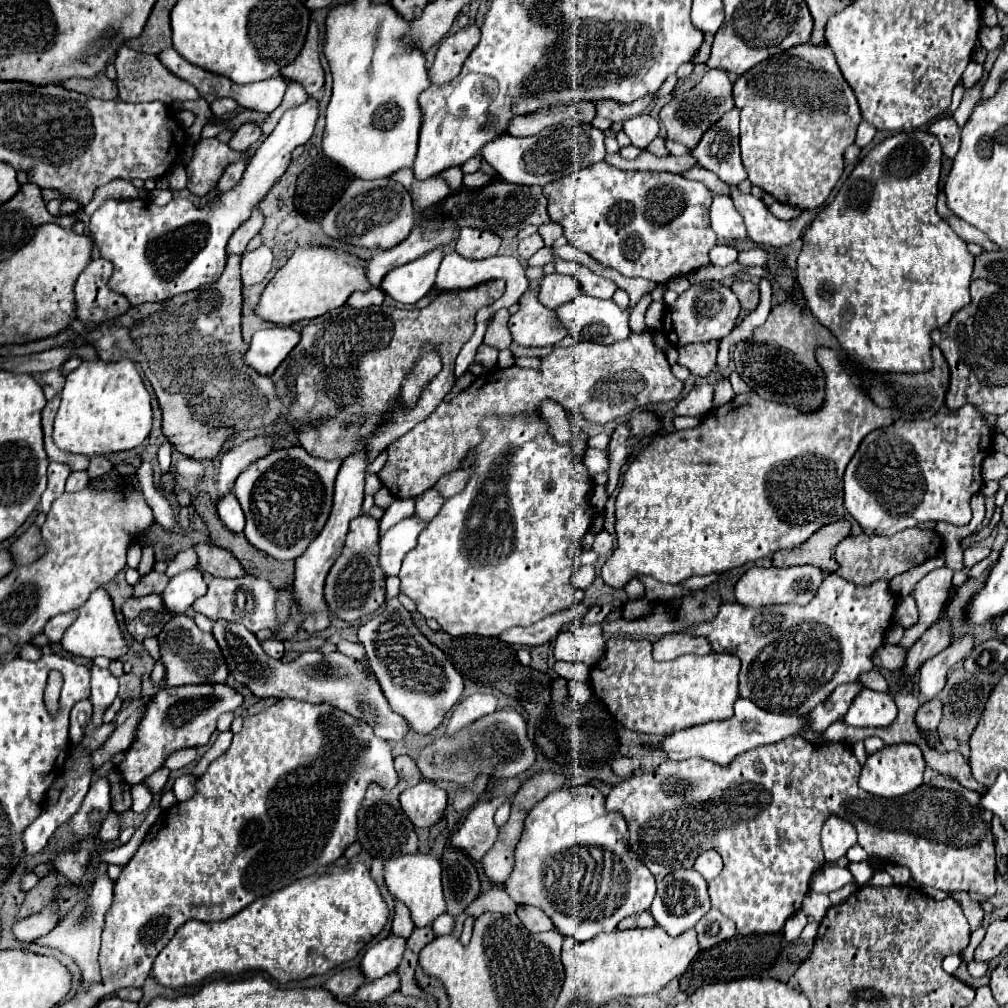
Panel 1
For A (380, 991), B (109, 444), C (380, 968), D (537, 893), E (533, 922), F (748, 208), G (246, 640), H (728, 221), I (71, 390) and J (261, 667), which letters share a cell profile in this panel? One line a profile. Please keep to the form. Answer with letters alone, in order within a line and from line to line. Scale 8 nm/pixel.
A
B I
C
D
E
F
G J
H

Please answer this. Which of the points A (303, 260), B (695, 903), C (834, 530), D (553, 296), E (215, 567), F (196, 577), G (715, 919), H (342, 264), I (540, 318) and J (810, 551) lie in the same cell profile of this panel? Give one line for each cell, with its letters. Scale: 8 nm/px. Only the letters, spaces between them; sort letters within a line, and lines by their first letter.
A H
B
C J
D
E
F
G
I

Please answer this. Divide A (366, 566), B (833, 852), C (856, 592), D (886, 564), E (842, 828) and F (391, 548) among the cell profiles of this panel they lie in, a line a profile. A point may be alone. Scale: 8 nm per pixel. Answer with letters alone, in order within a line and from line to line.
A
B E
C
D
F

